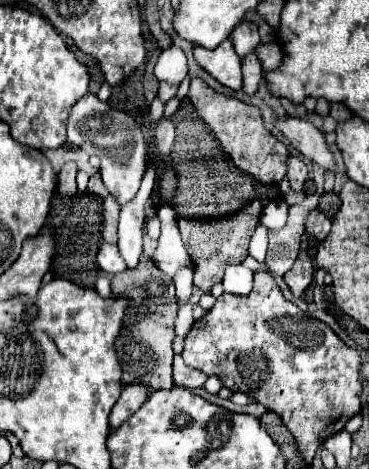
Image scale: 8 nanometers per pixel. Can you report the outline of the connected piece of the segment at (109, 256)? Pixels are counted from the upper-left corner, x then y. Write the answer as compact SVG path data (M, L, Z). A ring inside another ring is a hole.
M109 243L101 245L101 251L97 253L97 265L101 271L105 271L109 275L115 275L115 273L121 273L127 269L117 245L109 245Z

